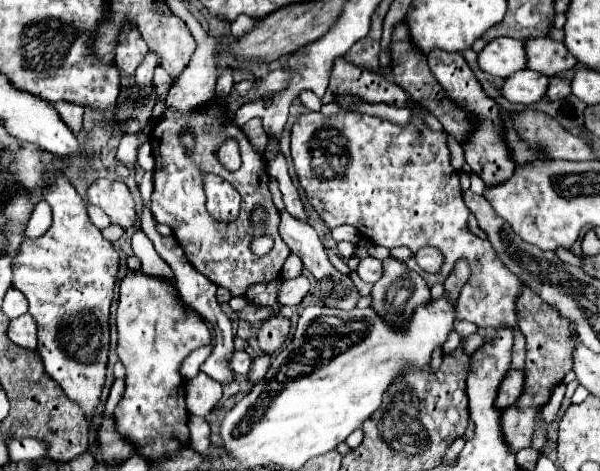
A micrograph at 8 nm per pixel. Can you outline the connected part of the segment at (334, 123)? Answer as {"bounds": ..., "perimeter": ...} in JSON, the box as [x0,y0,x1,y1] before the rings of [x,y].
{"bounds":[291,113,523,327],"perimeter":[[[303,113],[297,117],[291,129],[291,157],[295,163],[295,171],[299,177],[299,185],[303,187],[309,203],[317,211],[319,219],[329,227],[335,229],[339,225],[353,225],[357,231],[361,231],[361,237],[371,239],[375,245],[393,249],[399,245],[407,245],[413,253],[417,253],[421,247],[431,245],[441,249],[445,263],[439,275],[425,273],[415,257],[407,261],[407,267],[411,271],[417,271],[429,287],[435,283],[445,283],[445,279],[453,273],[455,263],[459,259],[467,259],[471,267],[471,277],[463,285],[457,305],[457,319],[459,321],[471,321],[477,327],[517,327],[517,313],[515,313],[515,297],[517,291],[523,287],[519,277],[515,277],[511,271],[505,269],[505,265],[499,261],[495,249],[491,249],[491,243],[485,239],[475,237],[469,233],[467,217],[469,209],[463,203],[461,197],[461,185],[459,185],[459,171],[451,167],[449,161],[449,147],[447,147],[447,133],[445,131],[433,131],[425,119],[419,113],[411,113],[411,119],[407,125],[395,125],[387,119],[379,119],[373,115],[359,115],[359,113],[337,113],[331,117],[325,117],[323,113]]]}

